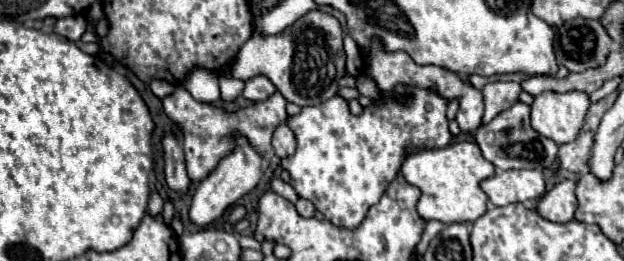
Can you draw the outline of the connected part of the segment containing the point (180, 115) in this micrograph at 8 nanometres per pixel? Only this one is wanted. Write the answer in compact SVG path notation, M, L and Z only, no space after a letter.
M176 86L176 90L162 100L162 104L164 104L166 114L182 126L182 148L184 148L184 158L186 158L186 170L188 170L190 180L194 182L200 182L204 176L208 176L216 168L218 160L230 154L230 150L234 148L236 132L244 134L260 154L266 154L270 150L270 140L272 140L276 126L288 118L286 108L284 108L286 100L280 96L280 92L276 92L264 102L242 108L238 112L224 112L220 108L194 100L184 86Z

